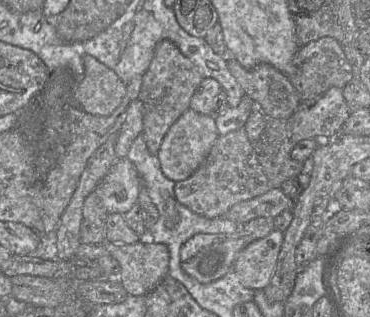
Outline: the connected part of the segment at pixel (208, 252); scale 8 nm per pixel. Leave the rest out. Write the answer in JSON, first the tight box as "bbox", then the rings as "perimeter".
{"bbox":[181,217,274,284],"perimeter":[[[259,217],[238,226],[234,234],[195,234],[181,247],[181,268],[202,284],[214,282],[233,269],[235,260],[243,248],[266,237],[274,229],[274,218]]]}

